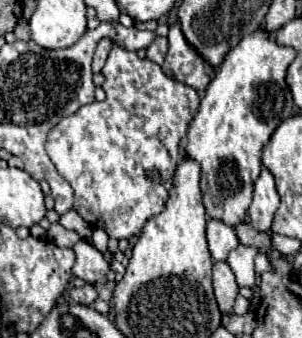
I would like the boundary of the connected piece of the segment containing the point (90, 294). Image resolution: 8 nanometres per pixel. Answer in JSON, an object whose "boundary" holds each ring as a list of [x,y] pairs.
{"boundary":[[[85,284],[85,286],[81,286],[81,288],[71,288],[71,290],[69,290],[69,296],[71,296],[71,300],[77,302],[77,304],[91,306],[91,304],[97,300],[97,290],[95,290],[95,286]]]}

